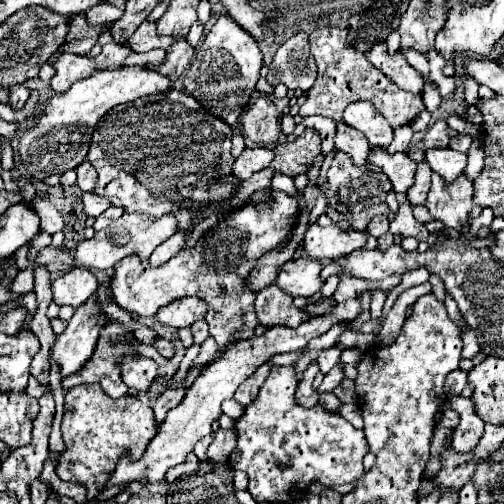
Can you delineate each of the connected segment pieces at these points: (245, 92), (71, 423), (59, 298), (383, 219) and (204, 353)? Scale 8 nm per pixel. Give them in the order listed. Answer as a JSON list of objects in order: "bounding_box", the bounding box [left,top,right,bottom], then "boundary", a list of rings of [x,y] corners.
[{"bounding_box":[184,16,262,128],"boundary":[[[220,16],[206,34],[204,42],[196,48],[192,66],[184,78],[184,86],[190,96],[194,96],[204,108],[208,108],[208,112],[212,112],[212,116],[222,118],[234,128],[256,86],[260,66],[262,54],[256,40],[230,16]]]},{"bounding_box":[56,384,154,498],"boundary":[[[98,384],[74,386],[66,392],[62,420],[62,438],[66,448],[58,458],[56,474],[60,480],[84,484],[88,488],[88,498],[94,498],[104,488],[118,458],[124,452],[132,452],[132,458],[136,460],[154,434],[154,412],[144,398],[126,394],[114,400],[106,396]]]},{"bounding_box":[52,268,98,306],"boundary":[[[74,268],[52,282],[54,302],[58,306],[64,306],[64,304],[80,306],[96,292],[96,288],[98,288],[98,280],[86,268]]]},{"bounding_box":[368,216,388,238],"boundary":[[[374,216],[368,224],[368,232],[374,238],[380,238],[382,234],[386,234],[388,232],[388,216]]]},{"bounding_box":[186,336,218,389],"boundary":[[[210,336],[206,342],[202,342],[202,346],[200,346],[200,353],[192,362],[190,373],[186,379],[186,389],[189,389],[192,386],[194,380],[199,376],[198,368],[213,358],[217,351],[218,346],[216,346],[216,342],[212,340],[212,336]]]}]

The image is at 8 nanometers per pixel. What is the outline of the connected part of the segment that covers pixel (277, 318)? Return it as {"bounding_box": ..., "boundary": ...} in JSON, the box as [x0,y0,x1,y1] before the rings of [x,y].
{"bounding_box":[256,286,314,328],"boundary":[[[268,286],[256,294],[256,316],[258,324],[270,328],[270,326],[300,326],[304,320],[314,318],[304,310],[298,310],[292,304],[292,296],[286,292]]]}

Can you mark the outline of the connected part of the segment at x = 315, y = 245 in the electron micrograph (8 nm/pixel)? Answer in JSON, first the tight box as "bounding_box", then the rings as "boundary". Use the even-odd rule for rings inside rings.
{"bounding_box":[304,222,366,260],"boundary":[[[314,222],[304,238],[304,254],[312,256],[312,260],[332,260],[362,248],[364,242],[366,232],[358,232],[353,228],[342,229],[335,224],[320,227]]]}

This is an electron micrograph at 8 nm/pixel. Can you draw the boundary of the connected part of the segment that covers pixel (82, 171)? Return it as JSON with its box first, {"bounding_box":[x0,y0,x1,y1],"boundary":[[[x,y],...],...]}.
{"bounding_box":[76,160,96,190],"boundary":[[[84,160],[78,168],[76,168],[76,172],[78,172],[78,188],[82,188],[82,190],[94,190],[94,186],[96,186],[96,170],[92,168],[92,164],[88,162],[88,160]]]}

